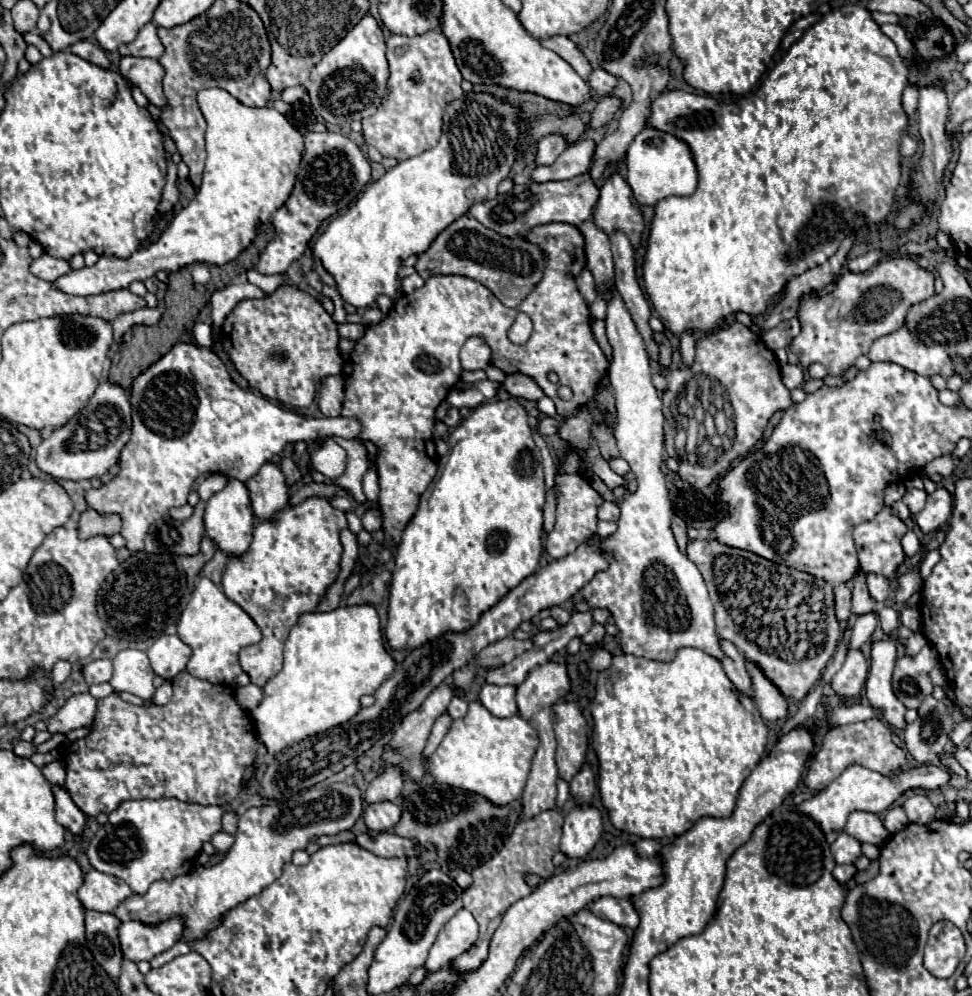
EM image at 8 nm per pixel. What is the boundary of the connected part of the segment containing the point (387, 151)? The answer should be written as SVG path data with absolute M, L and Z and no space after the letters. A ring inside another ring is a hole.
M433 30L417 38L391 34L391 38L387 40L387 60L387 96L383 98L381 108L377 108L377 112L371 118L363 120L363 138L367 144L375 146L383 156L407 160L433 148L439 142L445 104L463 96L461 72L455 64L449 40L441 30ZM413 70L421 72L421 84L411 82Z

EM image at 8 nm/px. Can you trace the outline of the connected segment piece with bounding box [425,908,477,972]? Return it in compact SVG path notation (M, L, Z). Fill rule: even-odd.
M463 908L443 926L441 934L437 936L437 942L429 950L425 968L433 972L439 970L441 966L451 964L457 956L469 950L469 946L473 946L475 940L477 940L477 922L473 914Z

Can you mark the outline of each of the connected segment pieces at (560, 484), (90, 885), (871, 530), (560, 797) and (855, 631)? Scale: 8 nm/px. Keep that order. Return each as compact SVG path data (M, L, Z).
M559 464L555 472L555 496L557 496L557 522L555 522L553 532L545 540L545 550L551 558L563 558L575 552L583 542L595 536L595 528L599 520L597 510L605 500L599 496L597 490L593 490L593 486L583 474L559 472Z
M89 870L77 894L87 910L113 912L133 892L121 878L103 874L99 870Z
M885 506L873 520L855 526L853 542L857 548L861 570L865 574L875 572L875 574L881 574L885 578L891 578L905 560L905 552L901 548L901 538L905 536L905 532L907 532L907 526L903 524L903 520L897 514L893 514L891 506Z
M558 778L556 786L557 786L556 807L561 808L570 797L569 783L567 783L561 778Z
M869 612L869 614L863 614L857 618L855 626L852 627L851 642L849 646L853 646L855 649L860 649L861 646L871 640L871 636L877 626L877 618L875 618L875 612Z

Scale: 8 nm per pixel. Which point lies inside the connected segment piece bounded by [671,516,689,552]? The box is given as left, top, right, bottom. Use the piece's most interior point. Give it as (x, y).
(679, 526)

